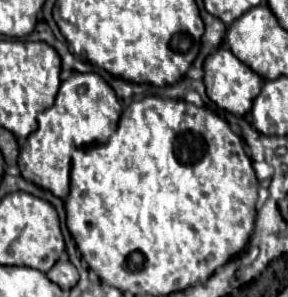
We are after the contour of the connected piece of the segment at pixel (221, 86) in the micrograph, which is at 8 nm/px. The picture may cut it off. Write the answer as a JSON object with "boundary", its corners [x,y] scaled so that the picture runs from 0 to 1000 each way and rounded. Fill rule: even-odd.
{"boundary":[[[764,158],[736,185],[722,185],[708,205],[708,286],[715,286],[715,320],[764,367],[778,367],[806,387],[847,387],[875,360],[875,333],[889,333],[889,320],[903,313],[910,259],[889,253],[847,212],[833,212],[792,158]]]}

